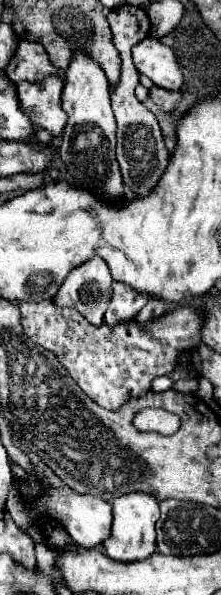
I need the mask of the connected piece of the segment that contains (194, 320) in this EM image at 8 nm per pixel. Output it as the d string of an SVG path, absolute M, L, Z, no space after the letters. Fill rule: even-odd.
M51 300L39 304L21 304L21 322L25 334L39 346L57 354L57 360L77 382L77 386L99 406L107 410L121 408L127 400L149 392L157 376L171 374L179 354L201 342L203 308L197 304L181 306L145 326L135 320L121 322L115 328L95 328L71 308L57 308Z

